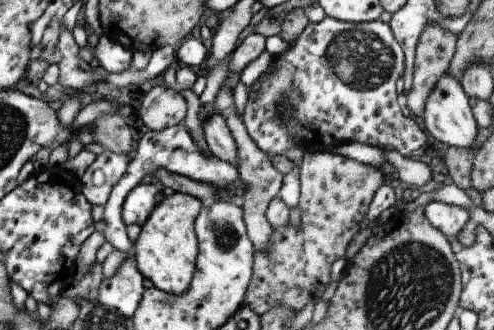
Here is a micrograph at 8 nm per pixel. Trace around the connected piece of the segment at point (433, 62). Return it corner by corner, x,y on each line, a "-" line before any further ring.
426,24
413,54
413,77
406,97
406,108
416,116
423,116
422,108
430,88
445,74
452,60
457,38
436,24

